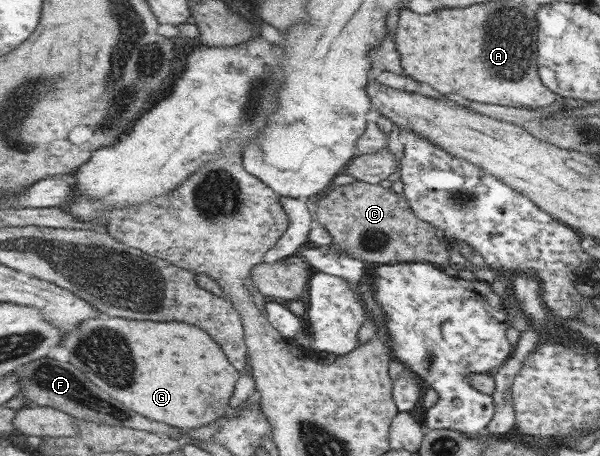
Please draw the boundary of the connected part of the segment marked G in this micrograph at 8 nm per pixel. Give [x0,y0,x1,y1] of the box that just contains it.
[64,316,238,429]

